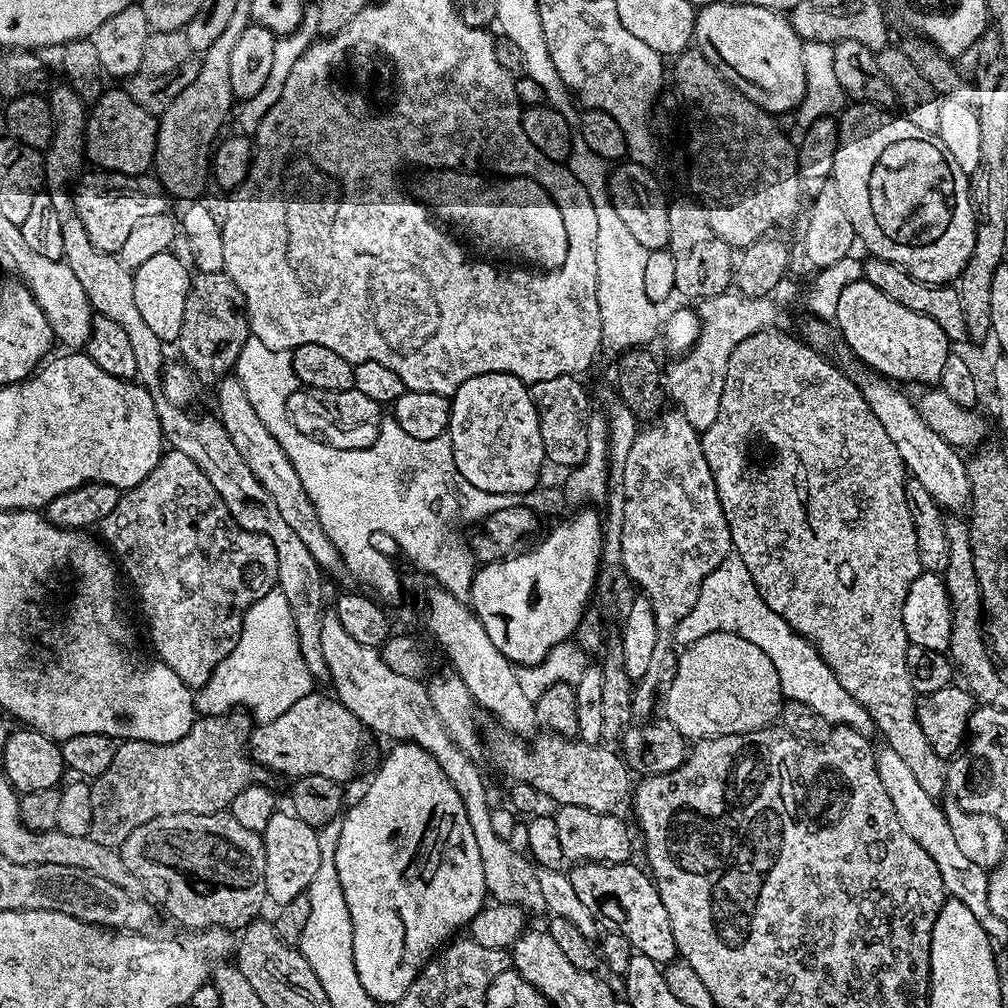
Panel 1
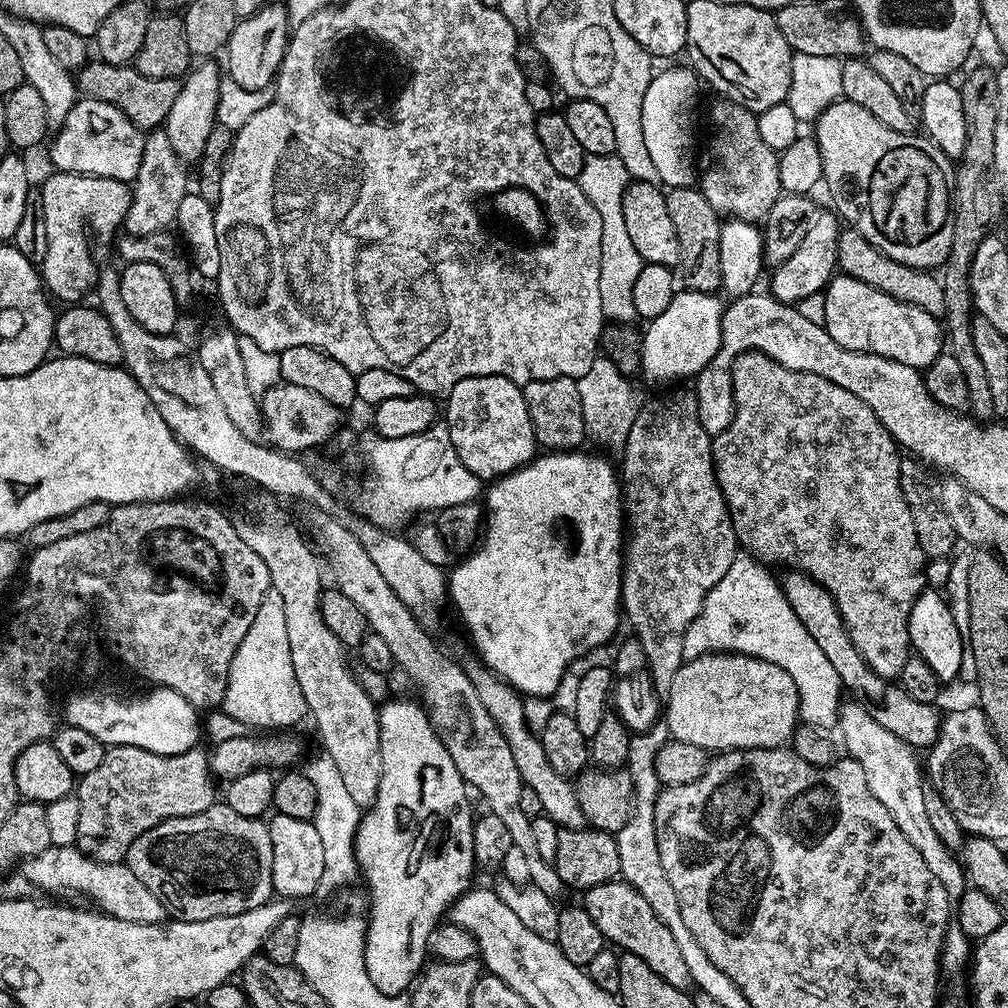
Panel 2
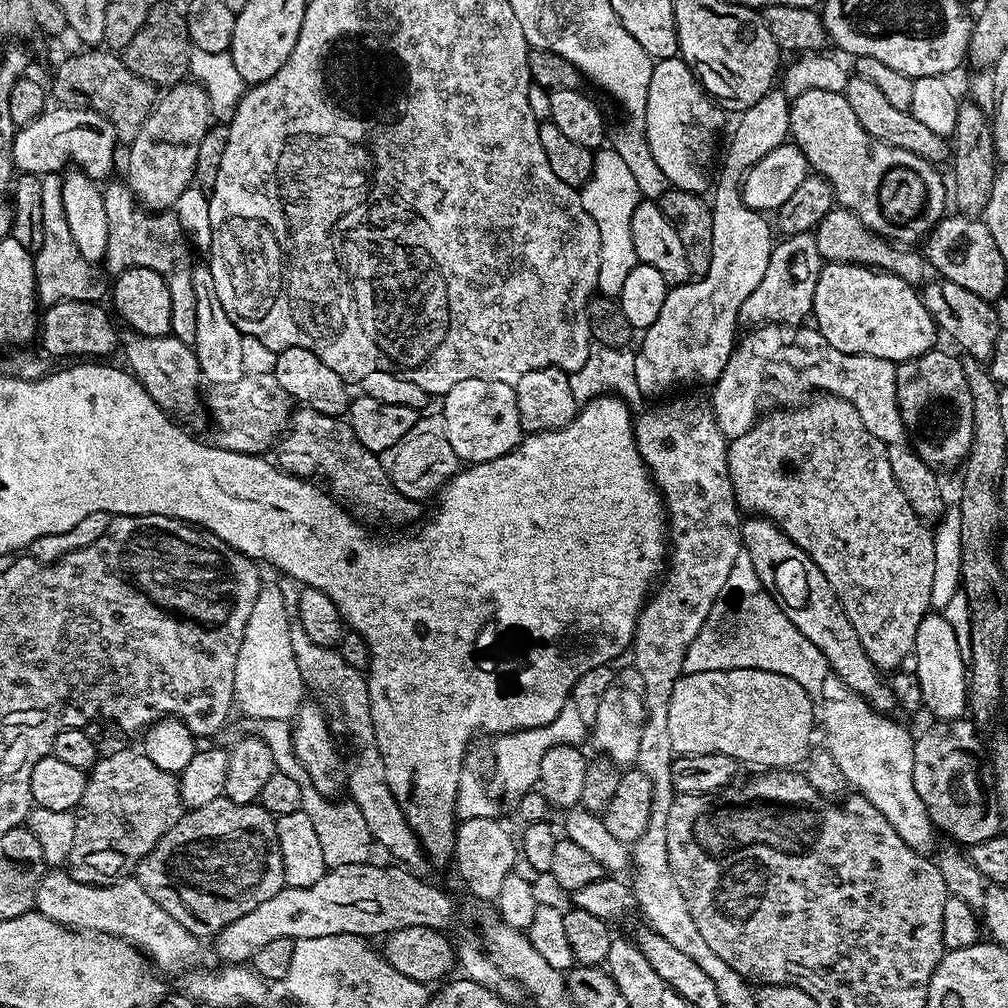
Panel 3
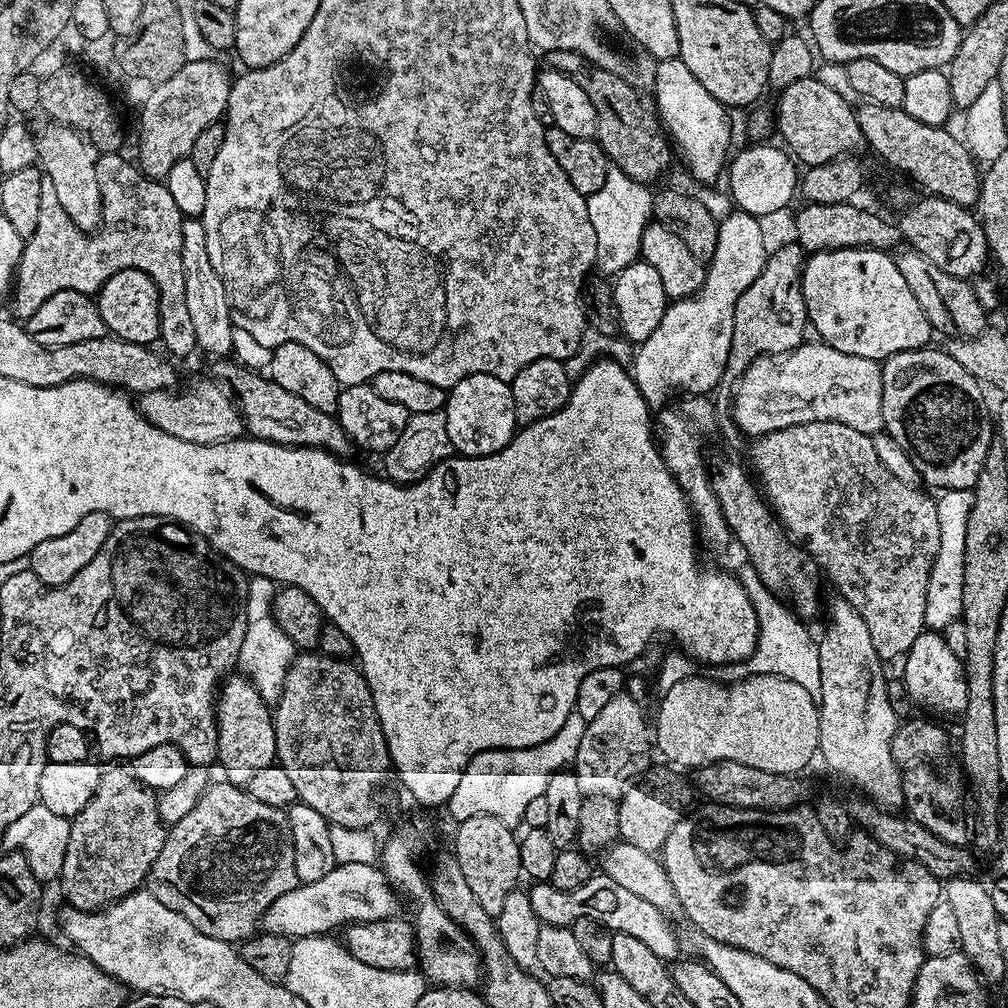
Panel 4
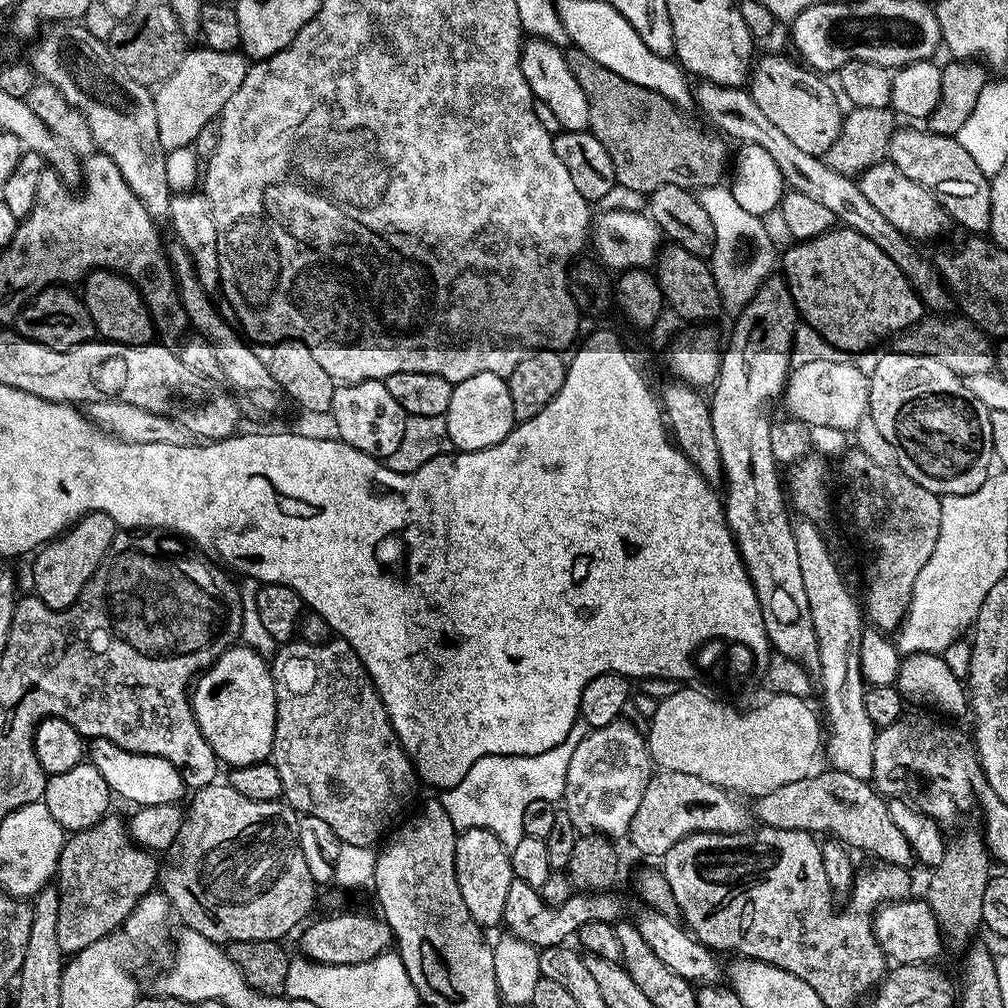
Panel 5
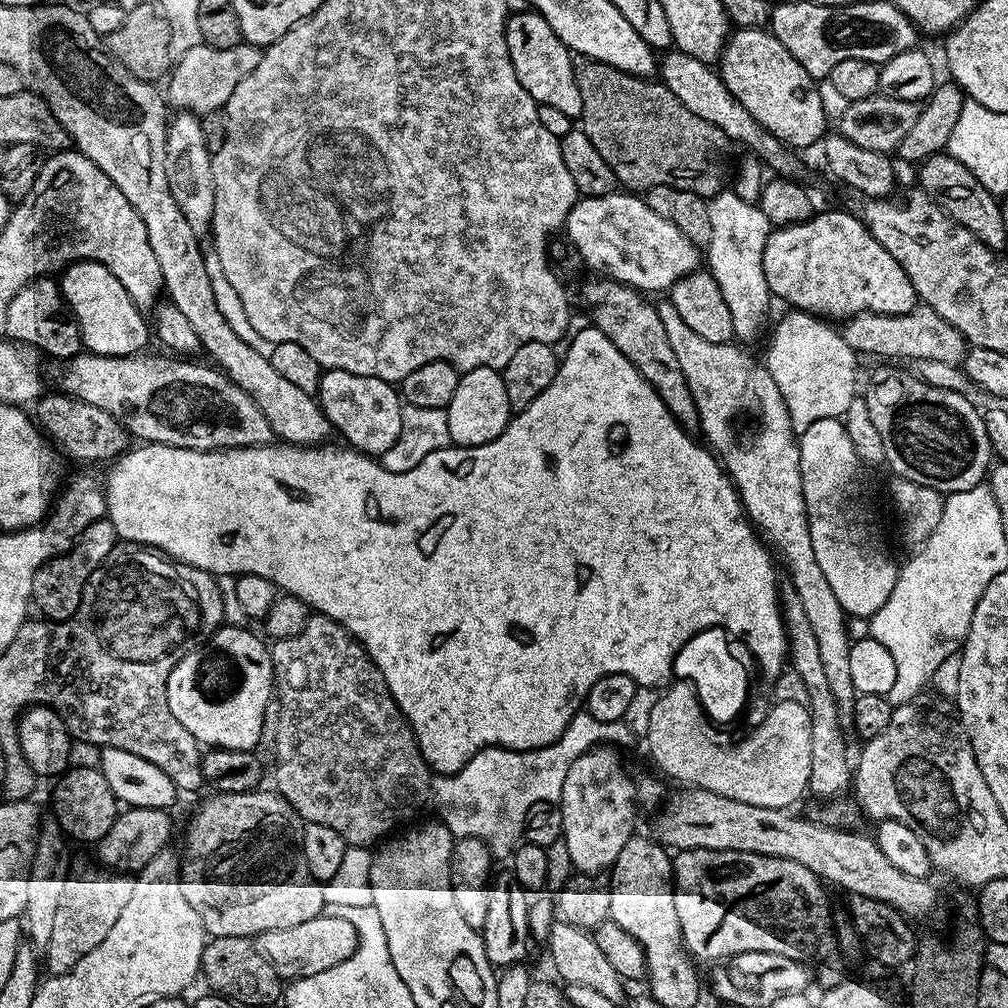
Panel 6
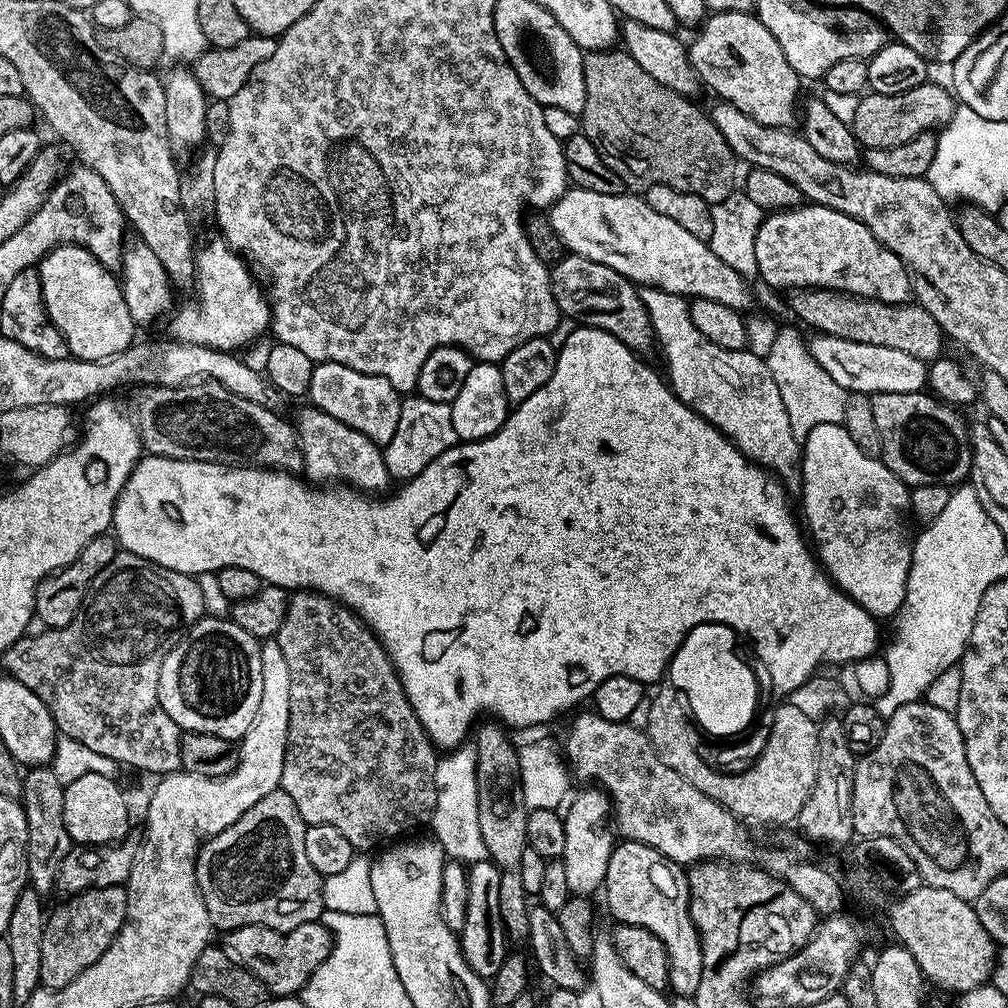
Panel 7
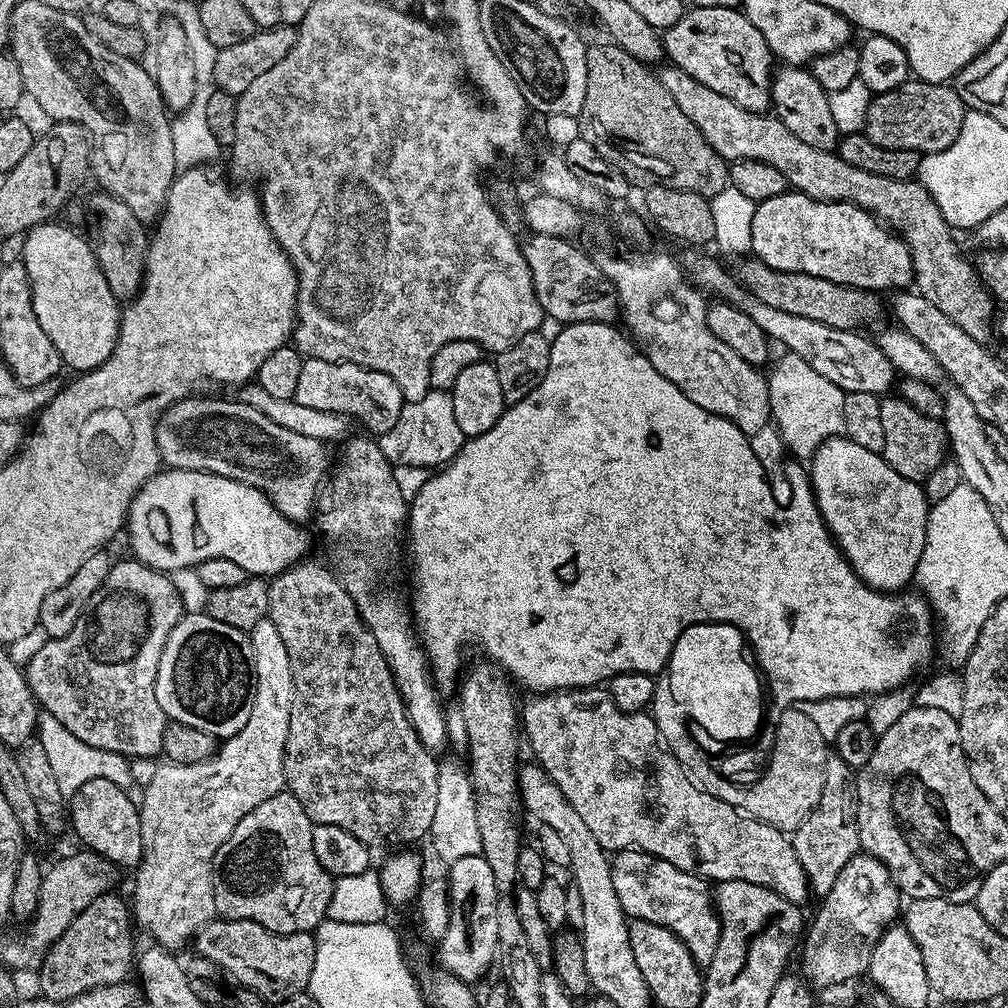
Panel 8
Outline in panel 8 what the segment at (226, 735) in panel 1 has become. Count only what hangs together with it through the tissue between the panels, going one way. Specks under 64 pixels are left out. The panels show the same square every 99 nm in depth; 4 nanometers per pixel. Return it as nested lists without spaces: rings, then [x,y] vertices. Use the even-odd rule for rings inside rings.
[[[113,894],[94,898],[70,926],[66,934],[52,944],[52,949],[44,955],[40,963],[39,995],[45,1000],[69,1000],[78,998],[95,988],[122,984],[129,979],[128,971],[134,968],[134,948],[132,952],[132,928],[130,908]]]

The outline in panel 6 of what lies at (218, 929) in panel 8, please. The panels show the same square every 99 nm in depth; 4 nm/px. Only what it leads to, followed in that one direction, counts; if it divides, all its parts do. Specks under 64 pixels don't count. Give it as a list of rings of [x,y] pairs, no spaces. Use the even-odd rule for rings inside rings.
[[[330,912],[310,918],[310,922],[298,922],[298,926],[293,928],[263,932],[258,937],[260,953],[271,962],[274,970],[278,970],[280,977],[288,982],[338,966],[350,958],[357,948],[357,942],[357,928],[352,920],[347,915]]]

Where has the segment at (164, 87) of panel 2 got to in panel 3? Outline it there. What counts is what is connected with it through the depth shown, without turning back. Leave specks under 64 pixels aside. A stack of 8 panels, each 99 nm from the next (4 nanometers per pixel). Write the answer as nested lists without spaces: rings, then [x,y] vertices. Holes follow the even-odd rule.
[[[81,50],[55,65],[50,96],[57,105],[89,108],[102,114],[114,126],[117,141],[131,142],[142,122],[152,113],[158,88],[128,70],[123,59],[111,50]]]

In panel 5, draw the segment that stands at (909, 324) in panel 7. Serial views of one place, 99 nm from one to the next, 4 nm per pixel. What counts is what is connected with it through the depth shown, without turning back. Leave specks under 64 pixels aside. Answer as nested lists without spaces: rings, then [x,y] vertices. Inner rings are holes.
[[[932,314],[921,319],[920,323],[913,324],[911,328],[895,337],[895,351],[938,358],[938,362],[950,366],[950,370],[965,378],[970,374],[986,374],[993,371],[996,367],[996,354],[993,345],[991,343],[988,345],[989,333],[977,328],[967,318],[947,320],[948,318],[944,314]]]

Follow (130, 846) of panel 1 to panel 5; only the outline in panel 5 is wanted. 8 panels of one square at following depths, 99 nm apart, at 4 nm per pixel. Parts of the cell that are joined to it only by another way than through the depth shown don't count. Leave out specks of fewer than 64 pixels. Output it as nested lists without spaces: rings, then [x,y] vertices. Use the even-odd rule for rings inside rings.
[[[226,782],[195,789],[191,796],[192,805],[187,805],[182,830],[163,853],[158,868],[158,888],[172,905],[173,913],[181,916],[187,927],[221,946],[255,940],[280,942],[283,936],[295,933],[309,919],[318,892],[302,855],[296,809],[280,800],[254,802],[254,798],[245,798]]]

